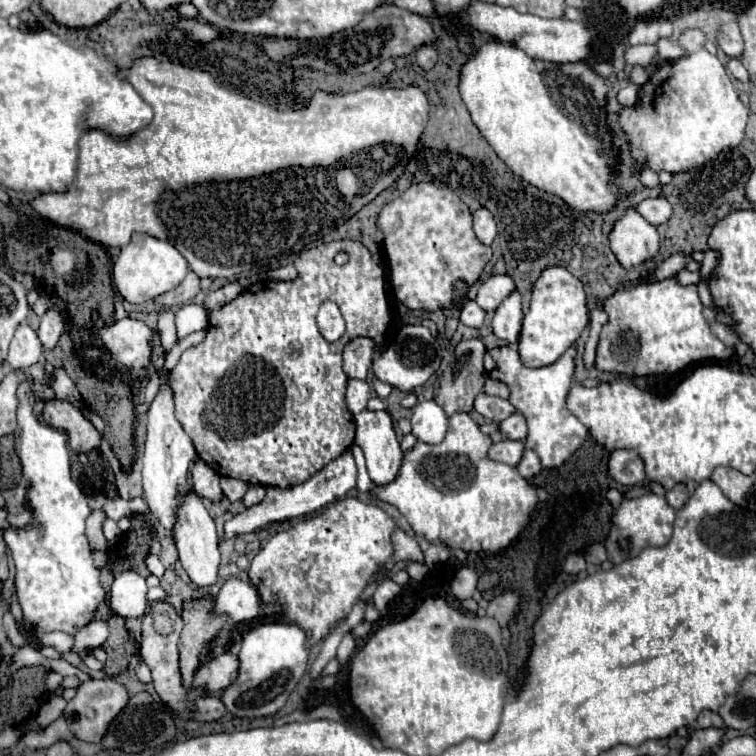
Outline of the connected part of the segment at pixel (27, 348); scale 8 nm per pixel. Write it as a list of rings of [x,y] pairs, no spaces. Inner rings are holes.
[[[21,324],[15,330],[13,342],[9,346],[7,364],[15,370],[21,370],[21,368],[29,368],[33,364],[39,364],[43,360],[45,360],[43,346],[41,346],[41,340],[37,338],[37,332],[29,324]]]

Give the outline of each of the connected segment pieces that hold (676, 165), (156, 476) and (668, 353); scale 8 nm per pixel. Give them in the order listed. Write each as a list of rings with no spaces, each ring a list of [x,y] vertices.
[[[687,30],[679,36],[679,46],[687,50],[687,56],[677,62],[667,62],[655,70],[655,74],[649,78],[649,82],[639,92],[637,108],[623,108],[621,112],[621,124],[623,130],[629,136],[631,154],[635,160],[647,160],[647,164],[659,172],[667,170],[671,174],[693,170],[707,160],[715,160],[721,150],[735,148],[741,144],[745,136],[745,124],[747,124],[747,106],[741,102],[739,94],[733,88],[733,82],[729,80],[723,64],[717,60],[717,56],[709,54],[705,48],[705,34],[701,30]]]
[[[171,372],[165,374],[165,382],[161,384],[155,400],[151,402],[147,410],[147,440],[143,450],[143,490],[145,500],[153,514],[159,516],[159,522],[165,528],[173,528],[175,524],[175,510],[179,504],[179,494],[189,490],[189,464],[195,456],[193,442],[183,432],[181,424],[175,418],[175,402],[173,402],[173,390],[171,390]]]
[[[675,276],[663,282],[643,284],[643,282],[627,282],[623,284],[609,300],[603,302],[605,312],[609,314],[609,322],[603,326],[597,346],[595,368],[605,372],[619,372],[625,376],[645,376],[645,374],[663,374],[683,370],[691,362],[715,358],[727,360],[733,350],[725,346],[719,338],[709,332],[709,326],[703,318],[703,304],[697,294],[697,286],[681,286]]]

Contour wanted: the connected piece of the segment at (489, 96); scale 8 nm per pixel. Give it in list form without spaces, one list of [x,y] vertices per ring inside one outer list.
[[[489,42],[477,48],[463,66],[459,82],[461,98],[473,122],[481,130],[483,138],[493,146],[497,156],[501,156],[501,160],[505,160],[517,176],[553,196],[561,196],[579,212],[597,214],[611,212],[619,200],[629,198],[627,192],[621,192],[615,182],[619,150],[613,144],[613,132],[607,124],[607,94],[611,88],[613,84],[585,62],[541,62],[503,42]]]

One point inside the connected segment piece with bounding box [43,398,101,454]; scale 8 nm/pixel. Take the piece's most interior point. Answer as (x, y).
(83, 436)

